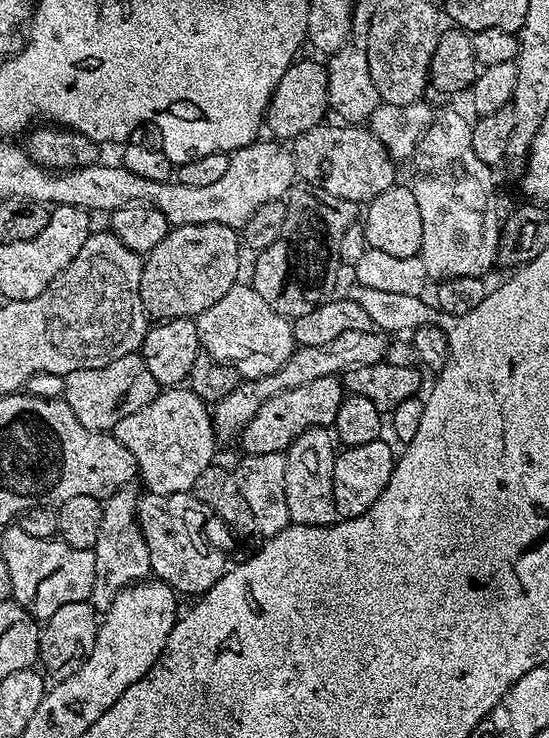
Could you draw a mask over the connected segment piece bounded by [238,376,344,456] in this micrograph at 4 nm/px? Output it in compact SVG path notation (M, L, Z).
M337 376L314 378L314 382L306 382L306 386L294 386L290 390L282 390L274 394L244 424L238 433L238 445L244 456L254 454L287 453L294 438L307 428L328 428L336 421L338 408L344 397L343 381Z

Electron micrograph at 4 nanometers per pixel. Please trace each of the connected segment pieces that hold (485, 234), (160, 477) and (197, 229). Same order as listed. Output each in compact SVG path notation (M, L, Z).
M444 108L435 113L432 124L424 131L422 138L416 144L416 149L411 154L410 165L412 164L412 181L410 187L414 198L418 198L418 211L422 214L422 246L420 247L420 261L426 266L426 274L433 281L449 280L450 278L466 278L467 276L487 277L487 272L496 264L496 247L500 237L500 225L502 223L501 213L496 213L496 180L492 177L493 165L482 162L478 154L474 154L472 145L472 124L460 112L452 108Z
M168 386L157 392L154 402L122 418L114 435L134 454L139 479L144 479L148 483L147 491L154 494L191 492L198 474L214 463L212 455L218 447L209 405L187 386Z
M177 224L169 227L166 238L154 246L143 257L144 269L140 279L142 306L153 321L177 320L178 318L195 318L210 310L218 298L226 295L241 279L240 276L240 235L230 226L221 224Z

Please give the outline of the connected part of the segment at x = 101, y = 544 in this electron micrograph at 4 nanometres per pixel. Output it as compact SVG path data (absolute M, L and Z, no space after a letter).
M132 486L119 488L103 501L102 526L94 549L94 590L90 597L100 614L107 612L123 588L152 576L150 550L146 550L146 538L136 520L138 492L134 489Z

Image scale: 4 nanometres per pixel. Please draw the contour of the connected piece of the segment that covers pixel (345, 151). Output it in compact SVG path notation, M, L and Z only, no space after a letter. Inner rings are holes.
M318 123L291 141L290 151L296 174L303 183L353 202L367 202L378 198L378 194L390 190L397 183L397 161L392 159L386 146L378 142L371 130L364 126L328 123Z

